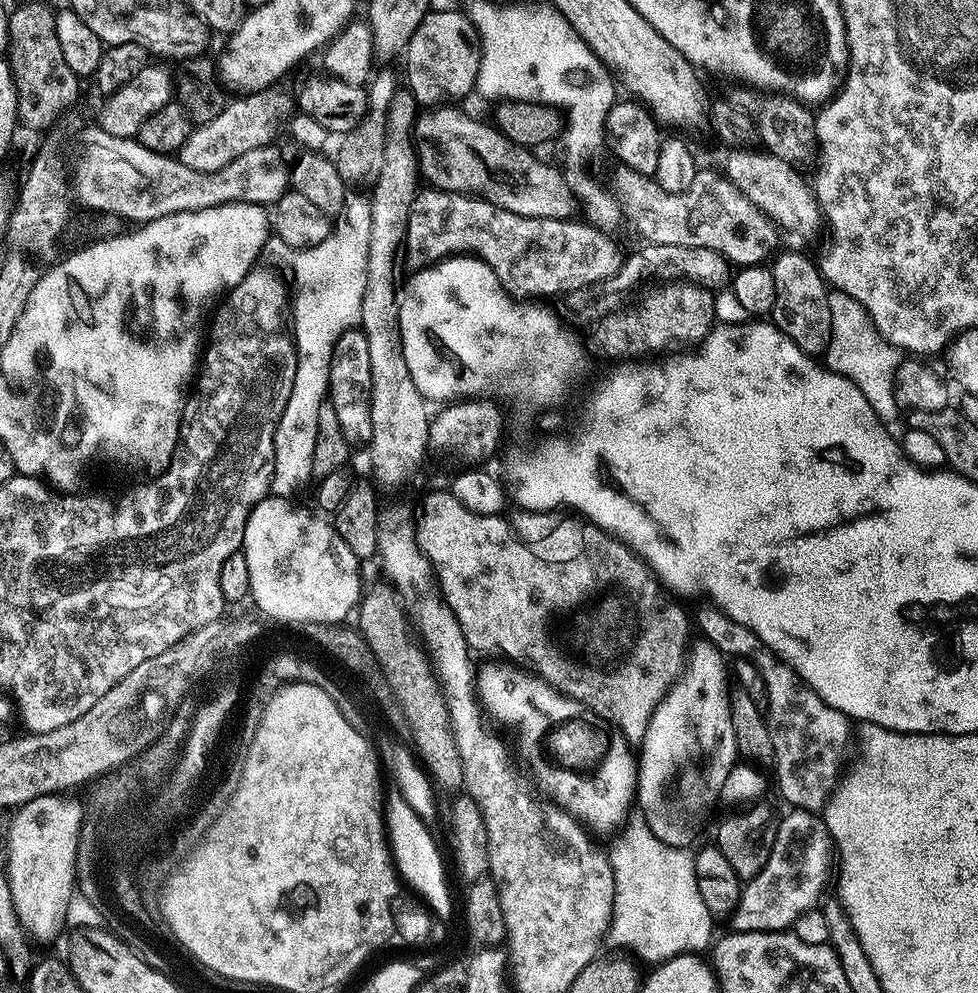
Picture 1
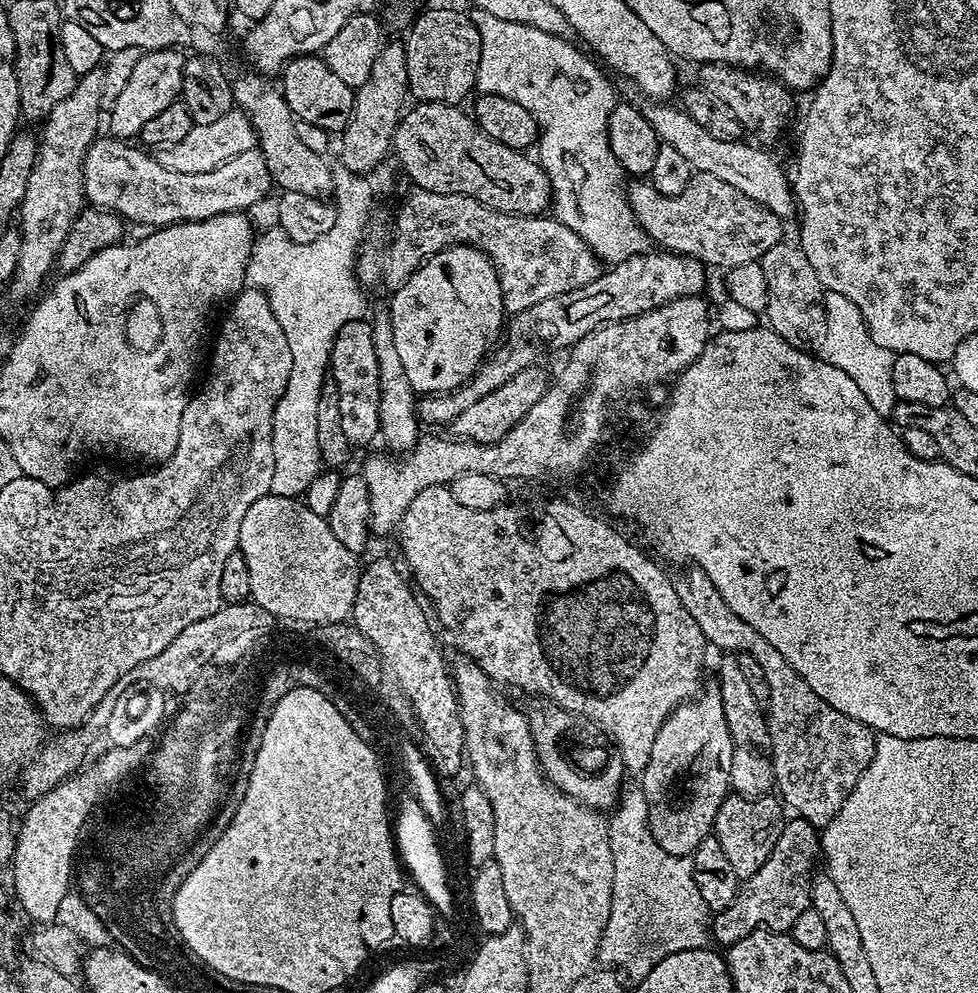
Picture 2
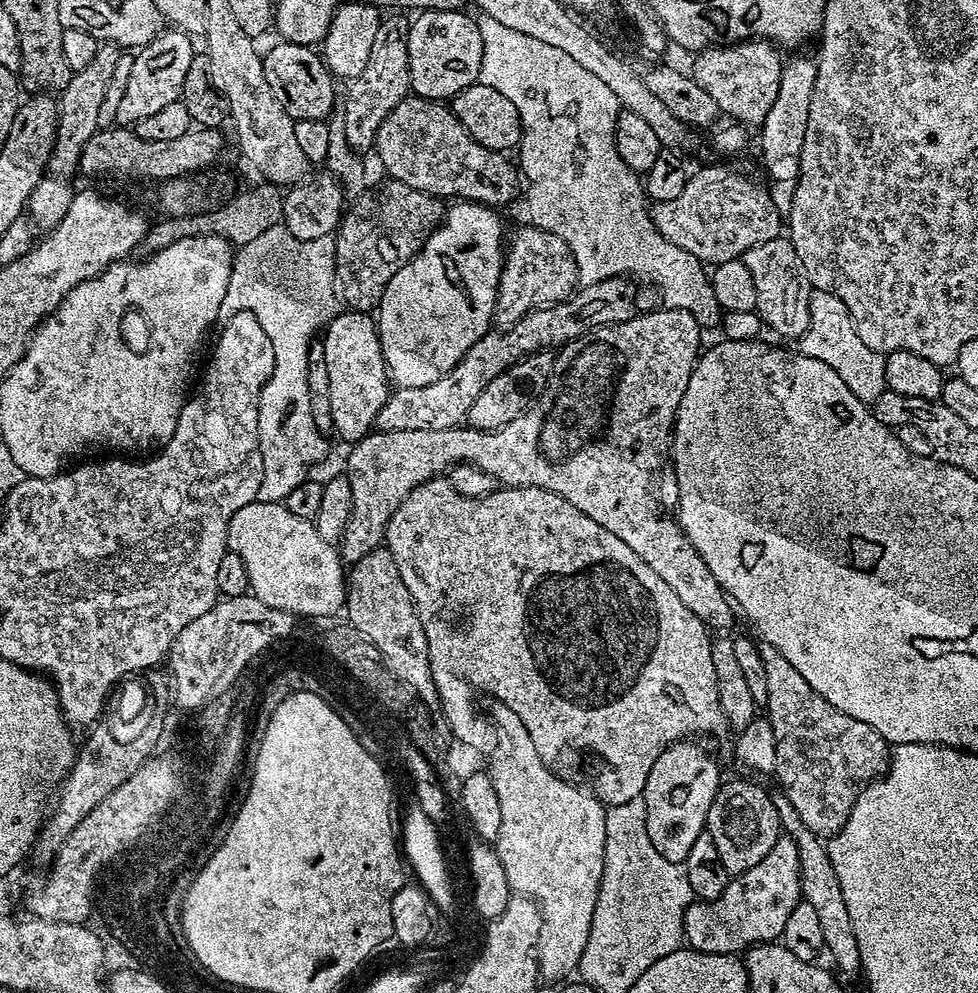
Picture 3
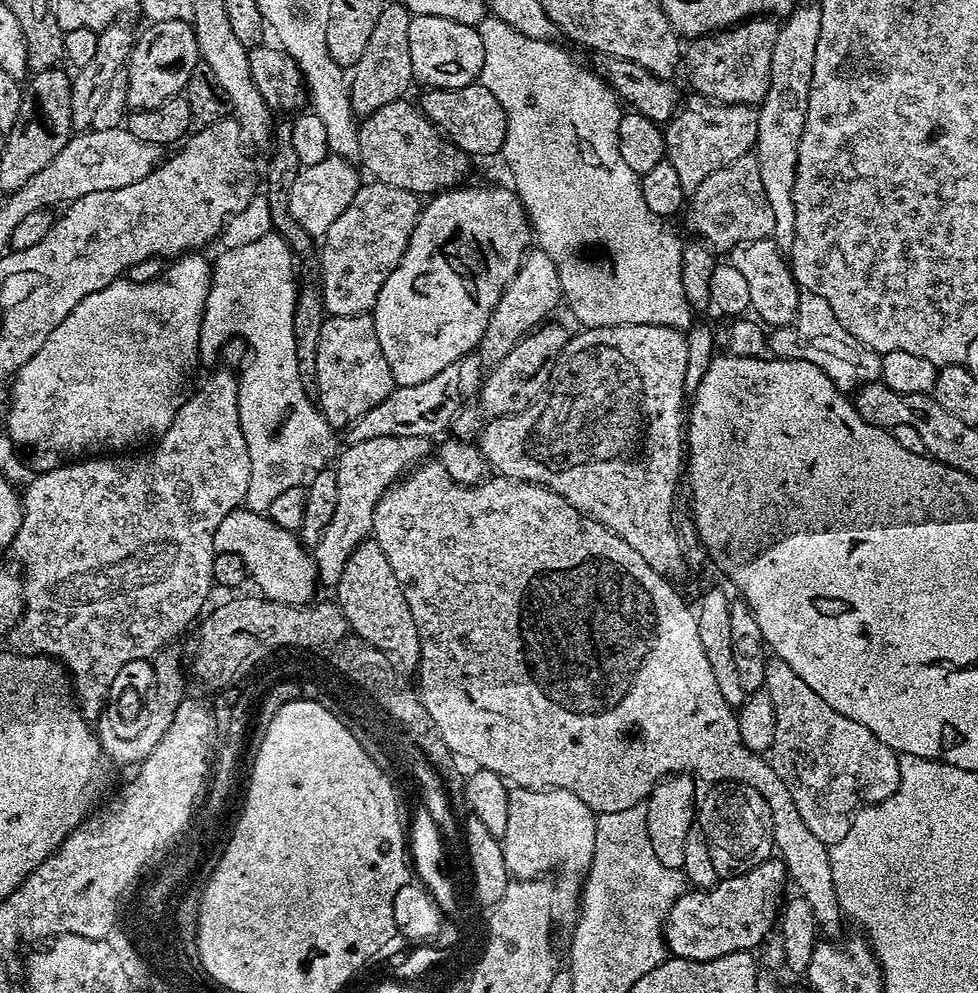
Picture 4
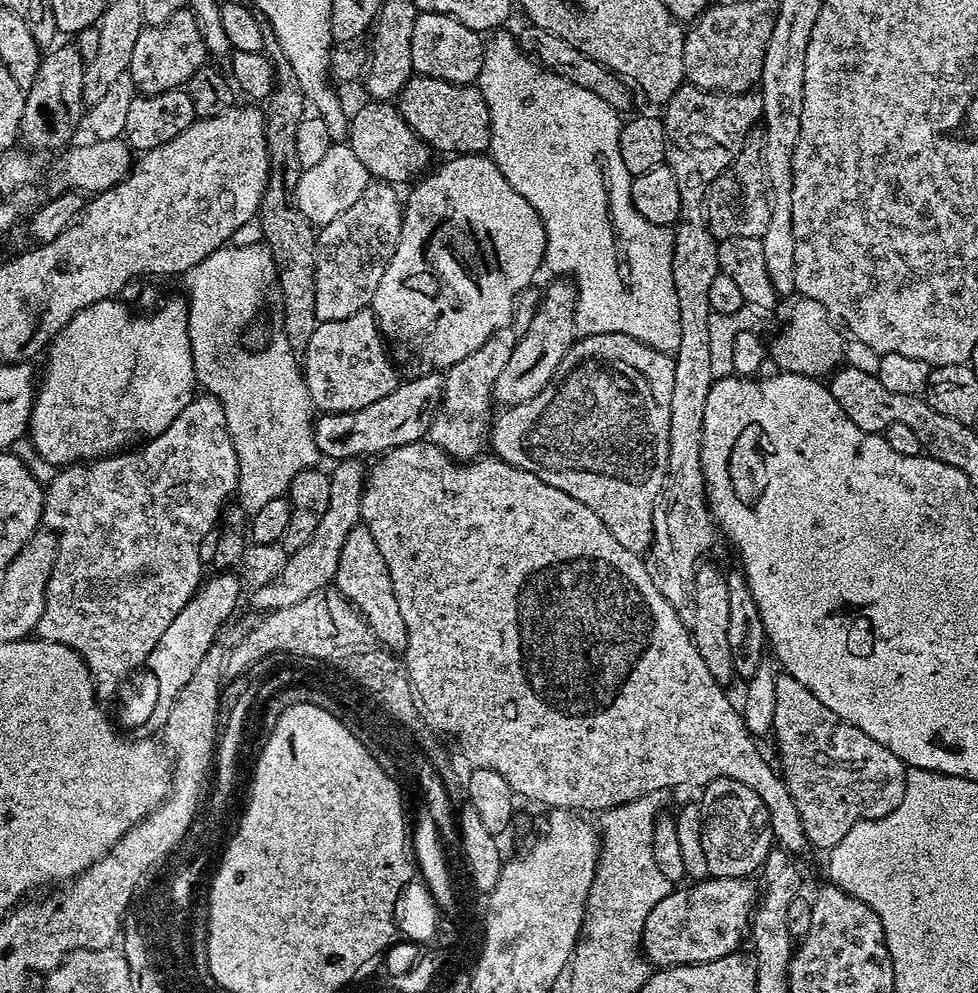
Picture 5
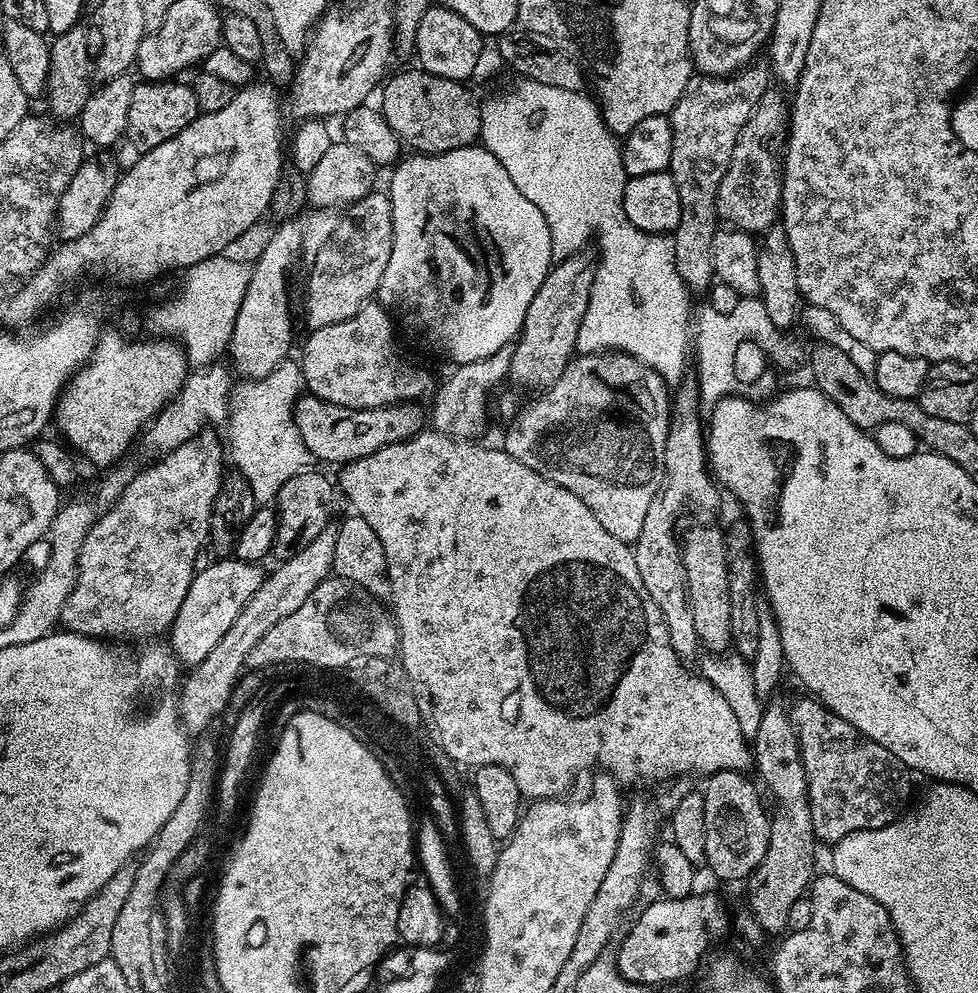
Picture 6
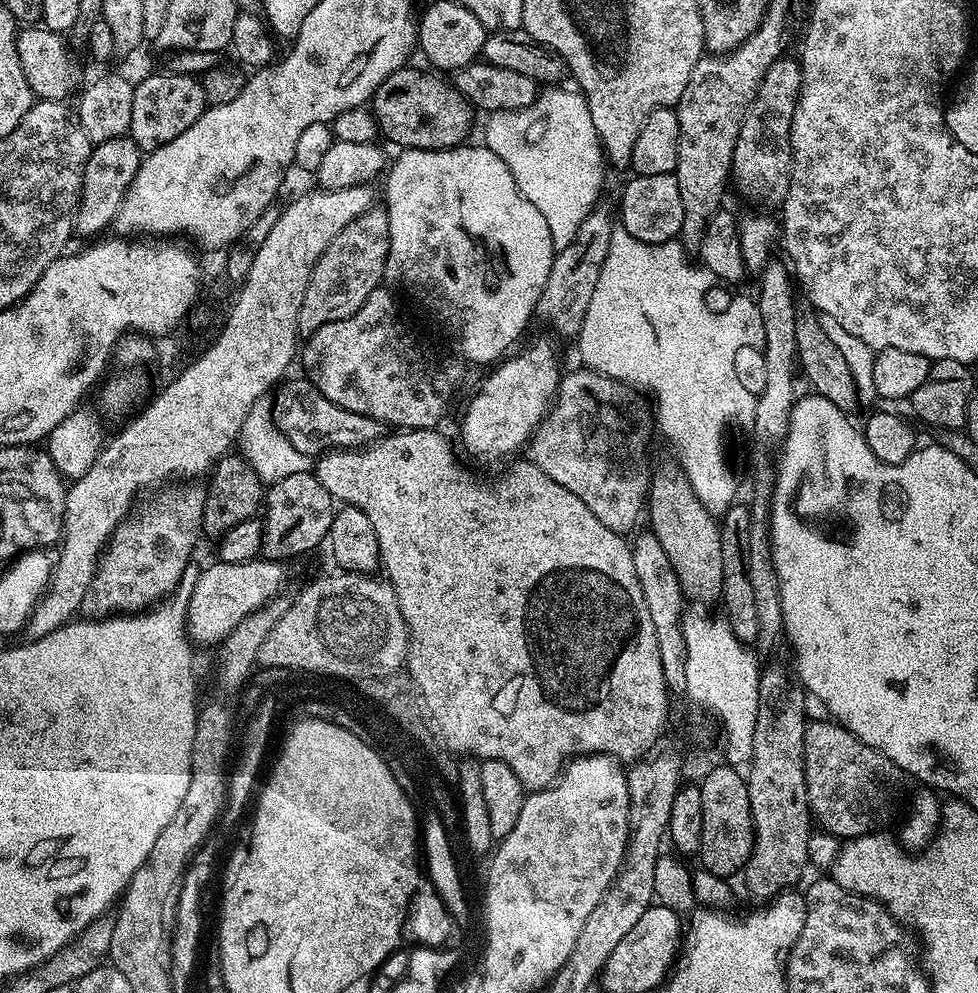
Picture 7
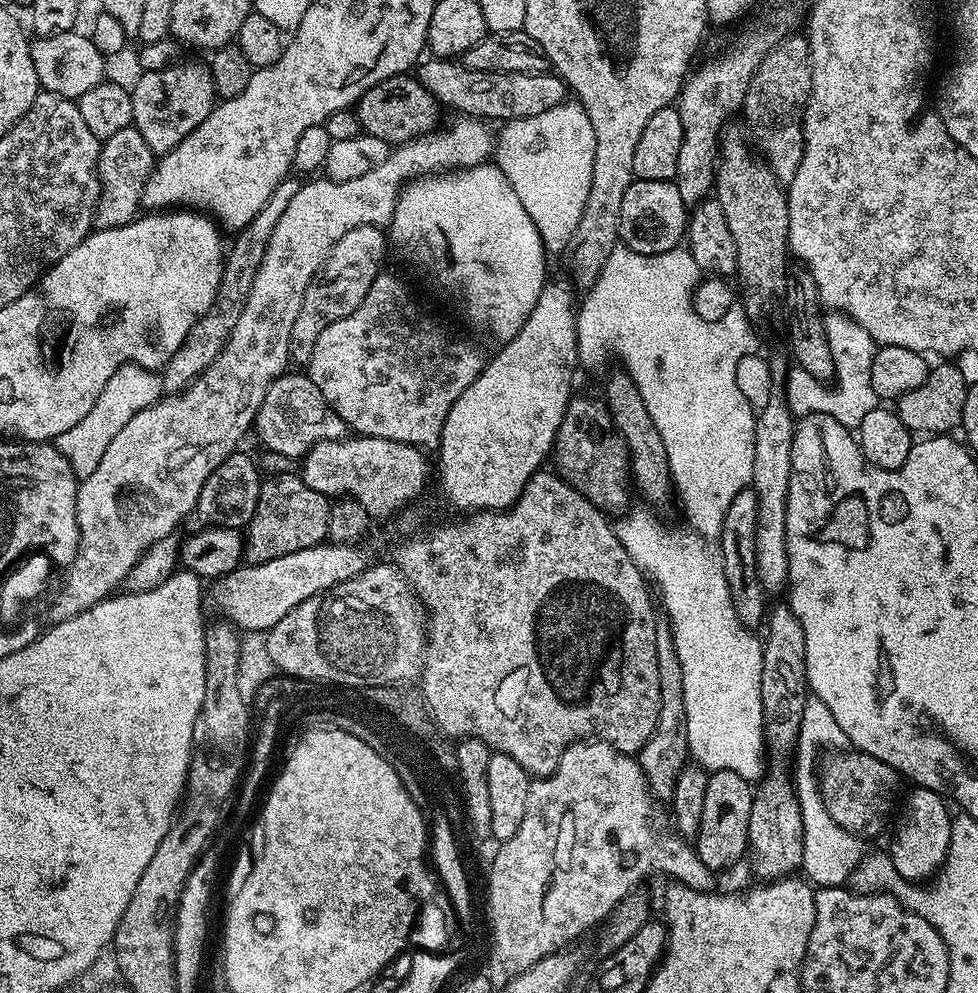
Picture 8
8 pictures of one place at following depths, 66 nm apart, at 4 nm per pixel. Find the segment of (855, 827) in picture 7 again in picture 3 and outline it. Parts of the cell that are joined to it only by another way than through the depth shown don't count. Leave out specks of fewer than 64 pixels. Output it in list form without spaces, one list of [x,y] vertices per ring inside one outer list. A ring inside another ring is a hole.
[[[760,640],[758,647],[766,666],[766,719],[772,723],[778,754],[775,779],[780,779],[782,794],[790,798],[798,818],[815,836],[837,836],[846,826],[858,794],[888,771],[890,745],[874,726],[830,706],[770,642]]]

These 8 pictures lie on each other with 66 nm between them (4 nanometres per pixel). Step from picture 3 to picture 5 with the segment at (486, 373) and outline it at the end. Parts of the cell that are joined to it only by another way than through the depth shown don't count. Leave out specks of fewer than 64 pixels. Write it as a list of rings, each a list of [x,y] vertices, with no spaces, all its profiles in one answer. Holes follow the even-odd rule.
[[[420,374],[413,380],[397,383],[396,388],[386,398],[378,398],[378,402],[370,402],[357,412],[325,412],[315,421],[314,431],[316,433],[316,445],[319,447],[321,457],[332,459],[332,462],[341,460],[354,460],[357,458],[369,458],[375,454],[383,454],[392,448],[413,444],[419,440],[425,439],[433,431],[434,425],[438,420],[440,411],[440,402],[442,399],[442,388],[435,380],[435,375]]]

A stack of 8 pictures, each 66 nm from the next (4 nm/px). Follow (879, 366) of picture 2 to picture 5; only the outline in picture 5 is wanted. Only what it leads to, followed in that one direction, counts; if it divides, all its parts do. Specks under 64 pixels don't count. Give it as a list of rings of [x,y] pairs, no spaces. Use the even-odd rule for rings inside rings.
[[[805,296],[793,299],[792,302],[788,325],[770,340],[766,348],[771,363],[773,360],[777,364],[775,366],[777,369],[805,374],[821,374],[820,372],[828,374],[841,366],[851,366],[867,372],[873,371],[878,359],[877,353],[861,340],[841,331],[837,321],[833,320],[832,315],[826,310],[826,306],[822,306],[822,302],[814,302],[814,298]]]

